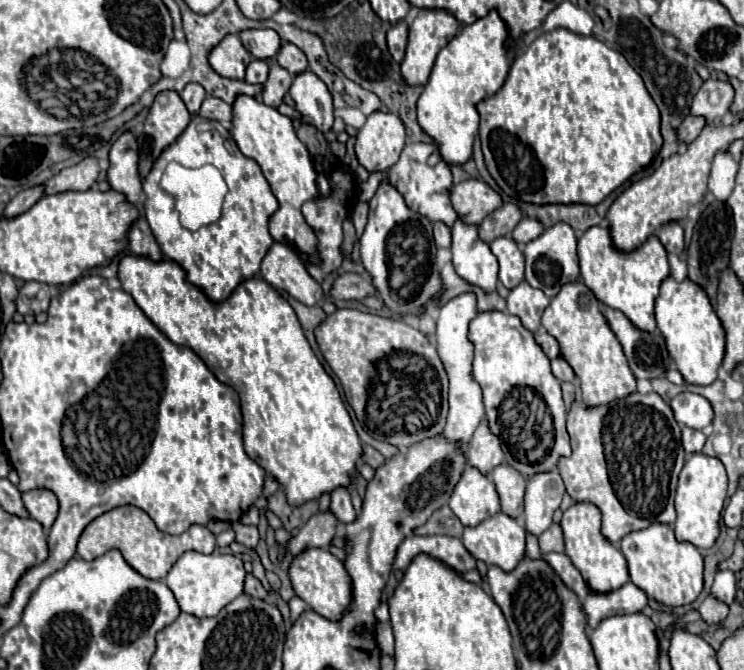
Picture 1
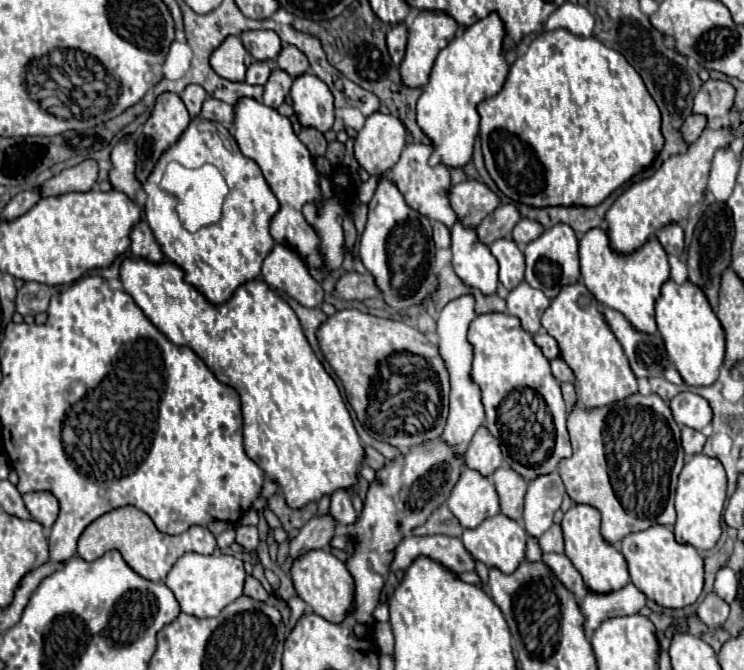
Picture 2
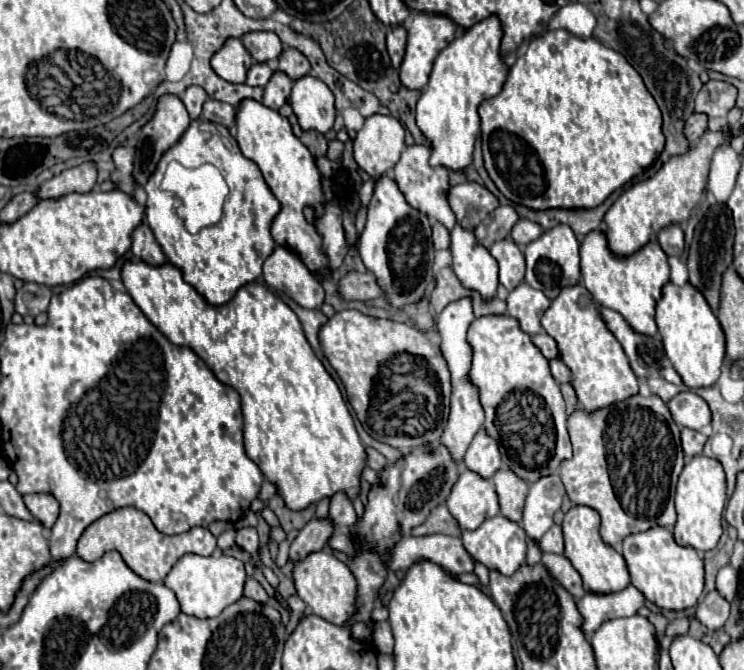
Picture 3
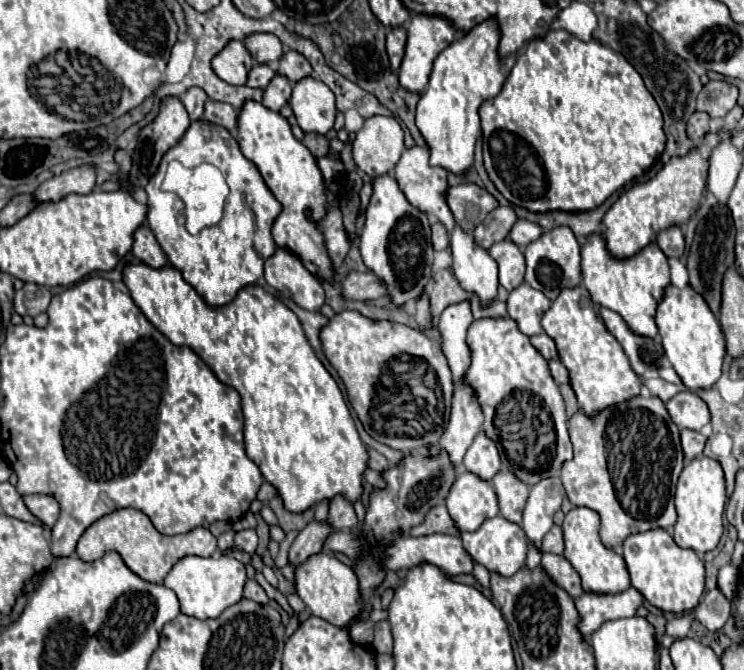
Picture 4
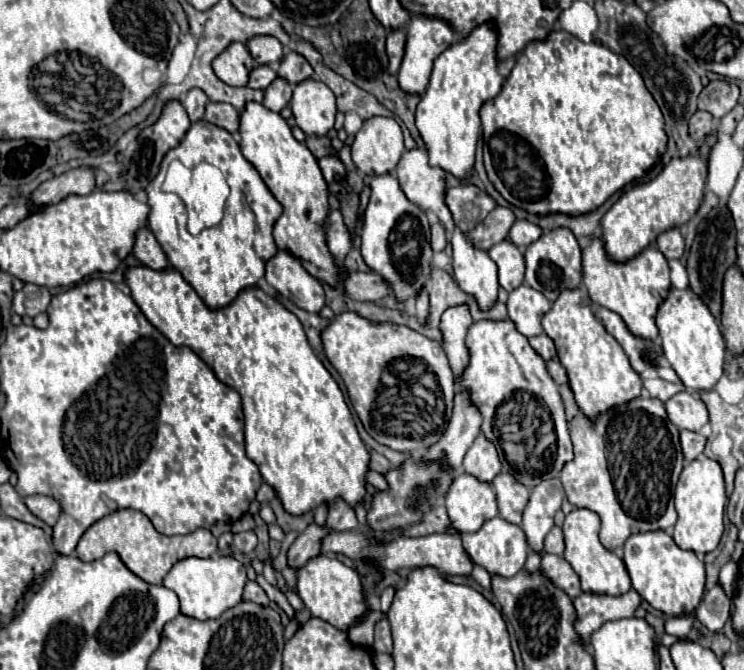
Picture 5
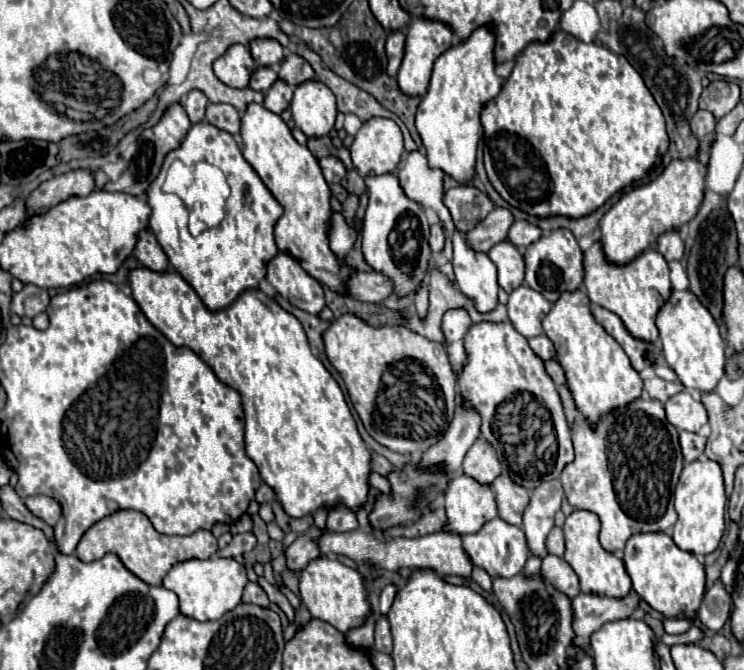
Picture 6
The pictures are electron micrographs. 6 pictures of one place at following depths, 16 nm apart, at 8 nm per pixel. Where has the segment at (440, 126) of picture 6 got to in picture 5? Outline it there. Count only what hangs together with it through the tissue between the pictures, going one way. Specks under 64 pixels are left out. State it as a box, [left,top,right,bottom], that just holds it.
[416,22,504,178]

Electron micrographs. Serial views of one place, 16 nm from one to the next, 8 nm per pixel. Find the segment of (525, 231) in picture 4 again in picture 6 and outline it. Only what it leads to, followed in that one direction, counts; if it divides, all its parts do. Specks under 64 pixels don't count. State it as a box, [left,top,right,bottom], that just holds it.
[508,220,542,248]

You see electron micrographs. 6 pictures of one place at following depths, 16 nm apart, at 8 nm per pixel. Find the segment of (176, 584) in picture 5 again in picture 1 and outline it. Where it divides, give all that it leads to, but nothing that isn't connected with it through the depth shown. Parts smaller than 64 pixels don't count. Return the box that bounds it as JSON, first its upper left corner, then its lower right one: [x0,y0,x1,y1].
[166,550,246,618]

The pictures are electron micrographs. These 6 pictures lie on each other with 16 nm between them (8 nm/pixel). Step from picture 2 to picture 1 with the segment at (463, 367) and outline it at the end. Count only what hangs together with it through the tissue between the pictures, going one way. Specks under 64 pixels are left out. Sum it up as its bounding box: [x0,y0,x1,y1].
[436,292,484,444]

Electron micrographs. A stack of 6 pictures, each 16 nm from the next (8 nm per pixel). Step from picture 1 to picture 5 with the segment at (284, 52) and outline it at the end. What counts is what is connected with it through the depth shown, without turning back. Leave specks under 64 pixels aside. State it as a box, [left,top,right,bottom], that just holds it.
[278,52,312,84]

